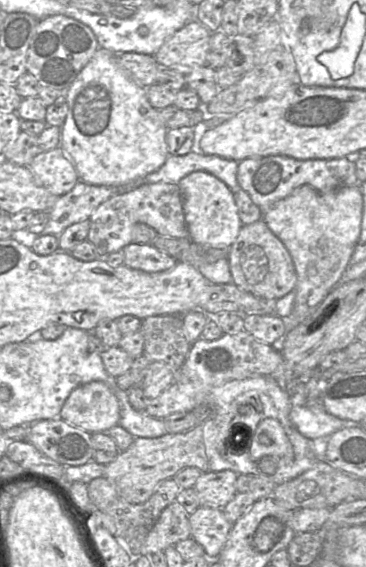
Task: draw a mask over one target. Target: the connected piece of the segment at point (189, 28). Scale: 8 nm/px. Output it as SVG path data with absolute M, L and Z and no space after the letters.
M189 21L173 32L153 55L162 67L188 74L206 65L211 32L198 21Z

